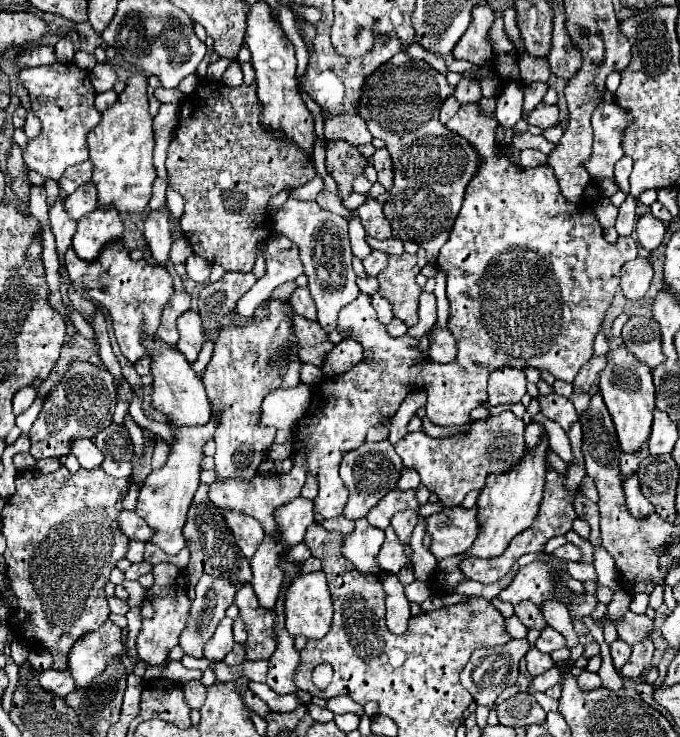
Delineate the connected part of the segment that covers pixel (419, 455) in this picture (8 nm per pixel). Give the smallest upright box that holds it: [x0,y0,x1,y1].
[395,411,525,507]

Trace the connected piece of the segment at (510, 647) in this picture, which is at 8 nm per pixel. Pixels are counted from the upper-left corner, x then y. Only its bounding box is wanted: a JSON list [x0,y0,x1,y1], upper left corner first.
[461,639,531,707]

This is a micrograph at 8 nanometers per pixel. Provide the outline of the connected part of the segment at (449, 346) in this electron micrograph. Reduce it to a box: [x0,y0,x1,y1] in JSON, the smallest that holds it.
[429,329,457,363]

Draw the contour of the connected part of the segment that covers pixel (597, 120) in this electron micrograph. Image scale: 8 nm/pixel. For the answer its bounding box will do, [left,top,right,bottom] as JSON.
[585,101,631,179]

